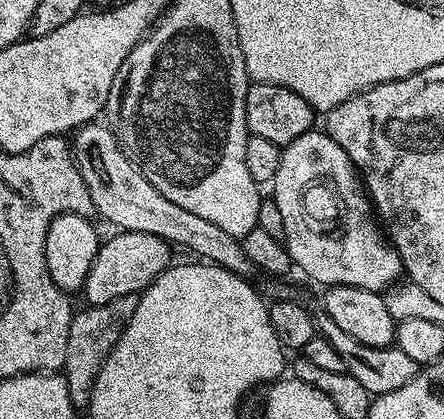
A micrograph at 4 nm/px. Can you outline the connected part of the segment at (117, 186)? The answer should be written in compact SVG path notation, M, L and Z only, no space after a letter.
M95 120L87 126L79 126L72 134L72 149L74 163L78 165L80 176L84 176L84 184L88 184L97 217L107 218L119 231L160 236L175 247L191 250L198 257L195 259L223 266L233 274L250 276L250 273L255 273L255 264L244 252L239 238L228 236L224 228L180 208L180 204L172 204L168 196L160 196L160 192L152 188L148 176L144 176L144 172L140 172L140 168L136 168L136 164L132 164L130 157L122 151L109 125Z

